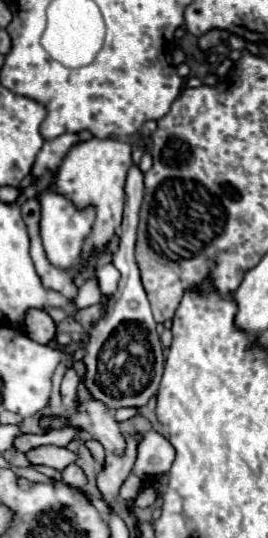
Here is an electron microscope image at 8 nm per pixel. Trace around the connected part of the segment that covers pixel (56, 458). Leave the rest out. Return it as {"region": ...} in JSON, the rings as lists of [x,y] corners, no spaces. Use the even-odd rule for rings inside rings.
{"region":[[[52,445],[32,449],[26,453],[26,457],[32,465],[46,465],[56,471],[64,471],[68,465],[76,463],[76,459],[78,459],[78,455],[72,453],[70,449],[60,449],[60,447],[52,447]]]}

